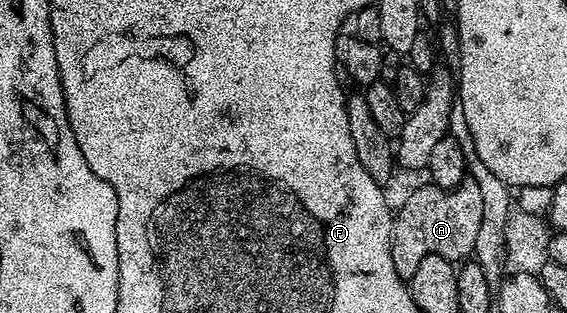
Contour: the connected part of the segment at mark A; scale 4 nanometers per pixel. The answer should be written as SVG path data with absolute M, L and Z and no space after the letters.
M471 178L454 188L437 188L429 182L423 184L423 188L416 189L403 202L402 209L399 212L397 209L392 216L392 264L402 278L416 274L416 266L420 266L421 260L428 258L428 254L440 254L455 262L465 261L474 251L480 222L483 221L483 199L479 187Z

